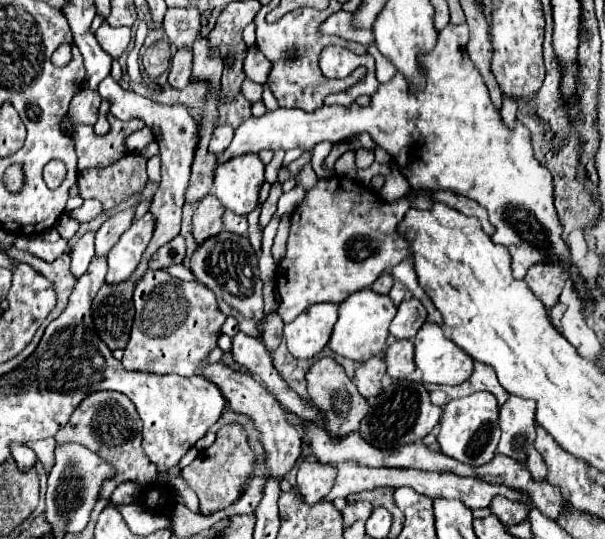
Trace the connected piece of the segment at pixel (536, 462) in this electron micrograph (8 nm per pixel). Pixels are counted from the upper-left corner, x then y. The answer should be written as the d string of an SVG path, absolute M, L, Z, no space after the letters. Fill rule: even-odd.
M534 448L528 452L528 470L532 480L544 480L546 478L546 464L542 460L542 456L538 456L538 452L534 452Z

